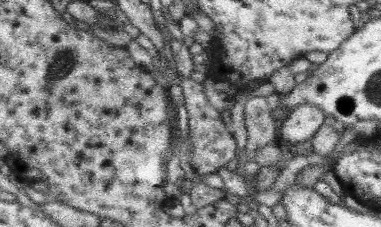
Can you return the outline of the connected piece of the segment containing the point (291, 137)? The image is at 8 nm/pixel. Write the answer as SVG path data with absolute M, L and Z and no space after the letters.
M303 103L292 109L283 121L280 129L281 139L292 145L311 140L324 122L325 115L319 107Z

